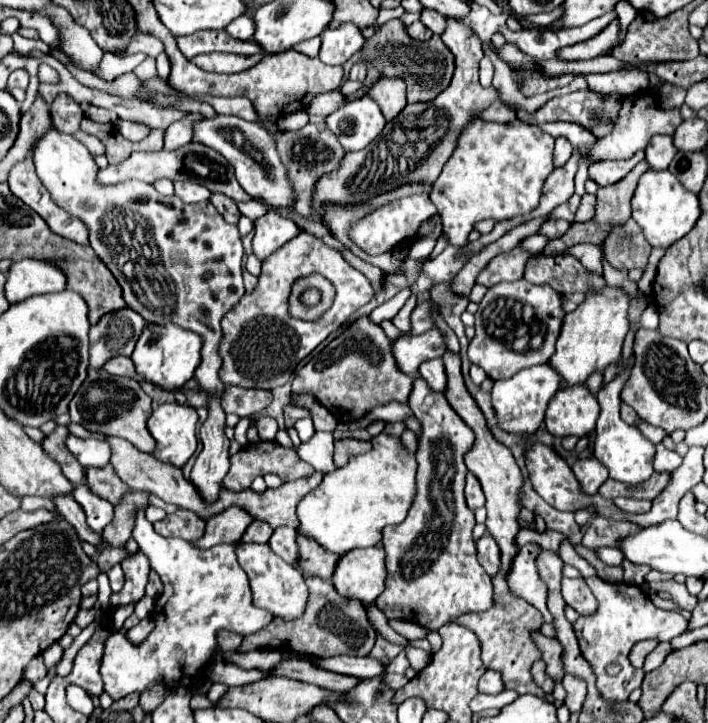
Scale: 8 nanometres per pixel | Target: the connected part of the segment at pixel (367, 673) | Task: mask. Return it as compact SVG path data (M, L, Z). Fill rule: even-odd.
M338 655L338 657L330 657L330 659L320 659L320 661L314 661L314 663L328 669L328 671L342 673L342 675L352 675L352 677L358 677L358 679L378 677L386 669L384 663L380 659L374 659L374 657Z

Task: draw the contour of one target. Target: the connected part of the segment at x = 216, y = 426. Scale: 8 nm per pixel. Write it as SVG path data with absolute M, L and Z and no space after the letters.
M58 129L42 133L32 153L36 173L52 193L52 199L88 225L90 247L116 275L128 307L148 323L176 323L202 335L202 363L194 377L210 397L210 413L200 427L202 451L194 461L190 481L204 501L216 501L222 479L230 467L228 439L224 435L226 423L220 407L220 397L224 393L224 385L218 377L222 365L218 355L218 343L222 339L220 321L244 295L244 251L238 227L228 225L210 201L188 205L178 197L160 195L152 185L142 181L128 181L114 187L98 185L98 167L88 149L72 135L60 133Z

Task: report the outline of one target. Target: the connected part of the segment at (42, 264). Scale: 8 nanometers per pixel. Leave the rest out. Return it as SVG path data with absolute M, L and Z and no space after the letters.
M22 259L12 263L8 271L6 299L8 303L18 303L32 295L64 291L64 287L66 275L58 265L40 259Z

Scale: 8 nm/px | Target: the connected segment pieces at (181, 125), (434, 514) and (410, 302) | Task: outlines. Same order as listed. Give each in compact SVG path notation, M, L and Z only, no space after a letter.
M188 113L182 121L172 123L166 129L166 139L164 139L164 149L178 149L180 145L186 145L192 141L192 133L194 133L194 125L198 121L202 121L204 115L202 113Z
M424 379L414 381L408 405L422 423L422 437L416 451L418 493L408 517L384 529L382 547L386 551L386 589L376 599L376 607L388 619L406 619L428 631L438 631L462 613L486 611L494 605L492 579L476 559L472 529L474 513L464 501L466 465L464 455L474 443L474 431L456 415L442 393L434 393Z
M411 295L409 299L406 301L405 305L398 312L396 317L393 319L393 324L399 328L399 330L403 333L407 333L411 329L410 315L413 309L416 307L416 297Z

